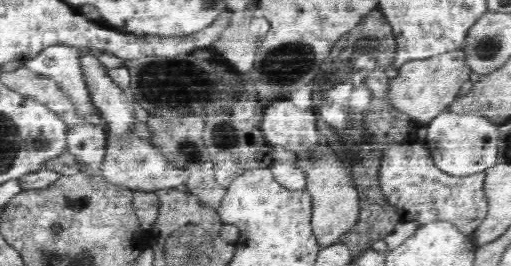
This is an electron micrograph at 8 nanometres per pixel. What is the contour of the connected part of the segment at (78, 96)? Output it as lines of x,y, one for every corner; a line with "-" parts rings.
66,45
47,46
47,49
41,50
34,58
23,60
24,67
31,73
40,77
51,79
71,100
72,109
75,110
75,116
79,117
80,122
91,125
91,128
101,129
101,131
110,132
110,119
106,118
99,107
95,107
95,100
91,95
90,87
85,82
84,75
78,60
78,50
75,47

